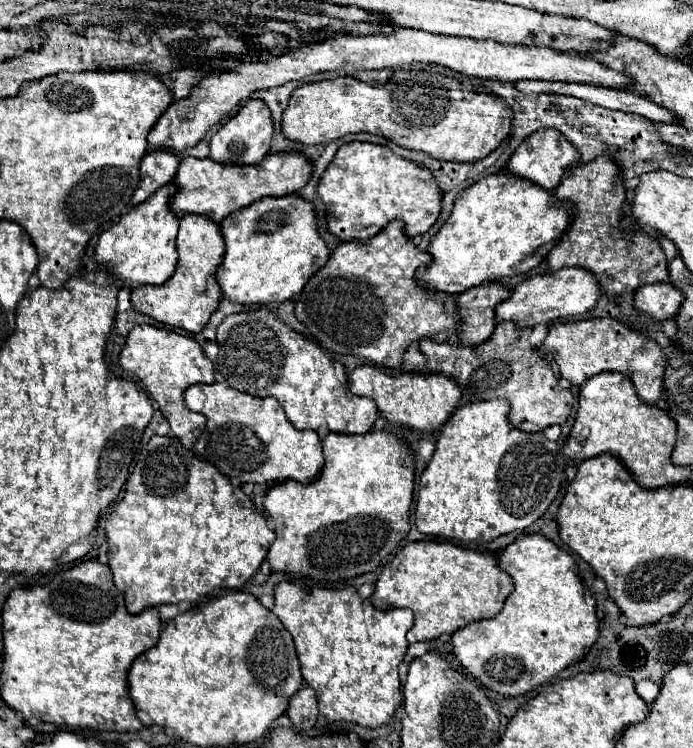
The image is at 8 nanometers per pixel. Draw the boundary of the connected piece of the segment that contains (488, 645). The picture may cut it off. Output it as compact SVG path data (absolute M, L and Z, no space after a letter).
M533 533L519 535L505 547L499 567L515 583L499 615L469 623L453 633L457 661L487 689L507 697L529 693L547 683L561 669L585 655L599 637L595 599L587 593L577 575L575 559L551 539Z

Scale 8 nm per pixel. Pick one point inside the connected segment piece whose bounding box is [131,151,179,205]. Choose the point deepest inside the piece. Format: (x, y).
(158, 168)

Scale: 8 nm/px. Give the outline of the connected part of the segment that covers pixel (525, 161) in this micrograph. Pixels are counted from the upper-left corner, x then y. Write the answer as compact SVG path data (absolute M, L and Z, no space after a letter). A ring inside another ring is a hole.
M543 129L535 135L527 137L527 141L523 141L523 145L519 145L519 149L509 159L507 169L513 175L529 179L529 181L541 185L547 191L553 191L559 185L561 175L565 173L565 169L569 165L579 165L579 163L581 163L579 151L557 129Z

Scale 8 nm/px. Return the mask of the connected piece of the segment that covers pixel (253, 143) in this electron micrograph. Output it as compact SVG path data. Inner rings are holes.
M249 99L235 117L231 117L213 137L211 137L211 159L223 165L253 165L261 163L265 155L269 155L273 137L273 121L271 111L263 101Z

